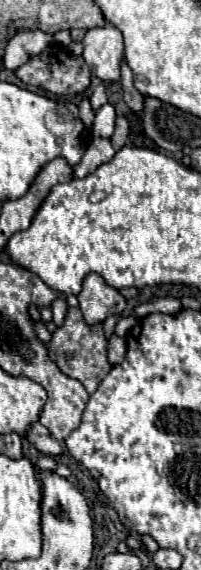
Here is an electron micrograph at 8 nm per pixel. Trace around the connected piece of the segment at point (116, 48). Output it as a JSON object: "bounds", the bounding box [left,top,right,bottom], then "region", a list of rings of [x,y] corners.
{"bounds":[82,26,124,82],"region":[[[108,26],[86,30],[82,46],[84,62],[94,76],[102,82],[118,80],[118,68],[124,58],[124,40],[120,30]]]}

